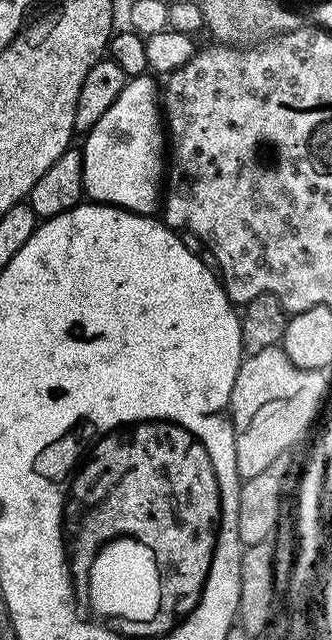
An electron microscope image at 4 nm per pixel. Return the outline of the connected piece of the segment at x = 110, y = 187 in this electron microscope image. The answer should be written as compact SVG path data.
M145 73L129 78L125 82L122 93L118 93L118 101L114 101L114 105L110 105L110 109L106 109L106 113L102 113L102 117L98 121L98 125L94 125L92 130L87 132L88 139L82 144L84 152L84 193L89 200L98 203L107 203L109 207L123 207L126 211L134 211L137 215L155 216L162 207L162 184L166 179L166 127L162 122L162 91L158 86L157 80L151 74Z

